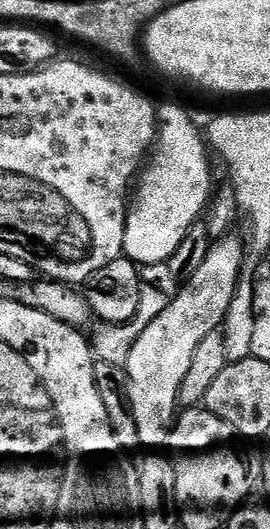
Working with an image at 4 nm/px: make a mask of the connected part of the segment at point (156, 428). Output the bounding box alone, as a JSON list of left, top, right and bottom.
[125,234,244,450]

